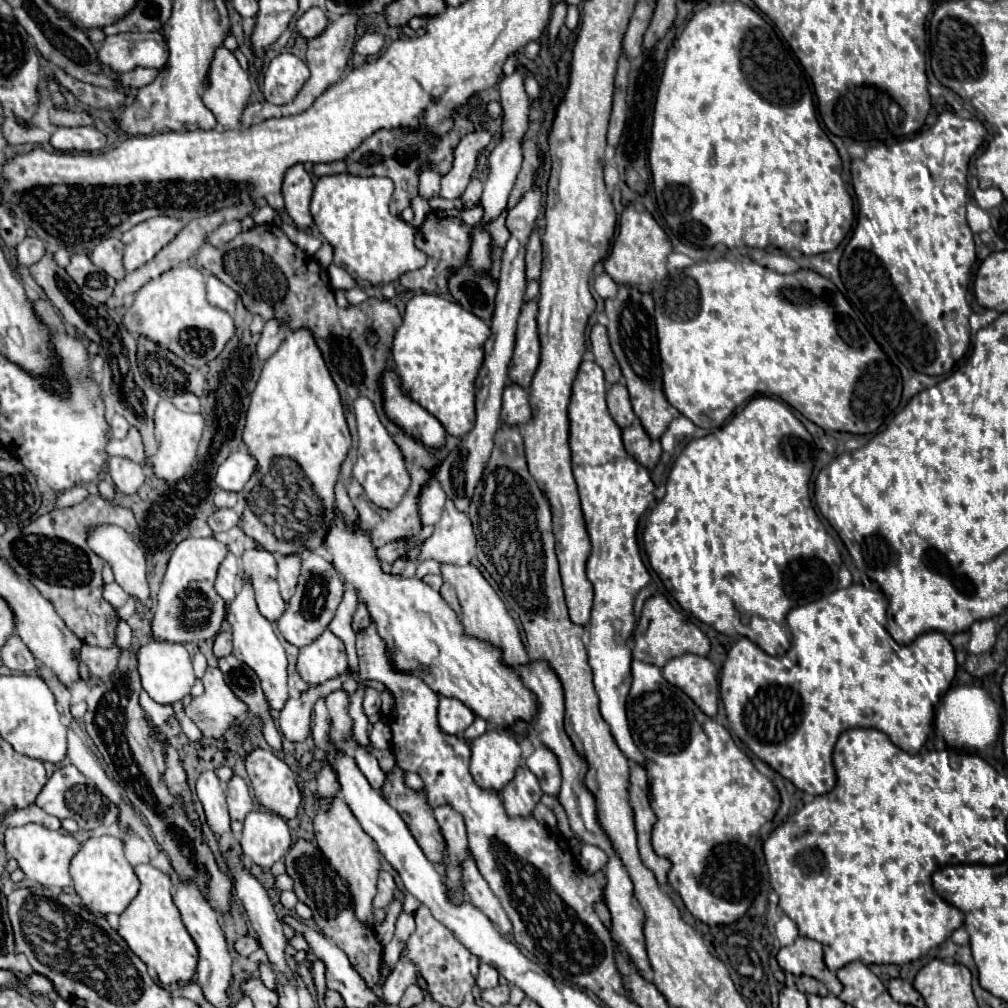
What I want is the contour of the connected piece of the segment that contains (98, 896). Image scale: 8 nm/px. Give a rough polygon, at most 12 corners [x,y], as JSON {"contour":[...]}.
{"contour":[[116,836],[88,838],[70,862],[98,914],[122,914],[138,876]]}

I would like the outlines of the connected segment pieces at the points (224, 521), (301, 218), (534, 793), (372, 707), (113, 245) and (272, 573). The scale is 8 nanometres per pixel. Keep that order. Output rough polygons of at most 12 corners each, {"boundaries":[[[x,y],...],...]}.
{"boundaries":[[[230,508],[216,510],[208,518],[214,532],[226,532],[238,524],[238,514]],[[302,164],[288,168],[282,196],[298,228],[314,226],[310,216],[312,178]],[[516,768],[502,788],[508,816],[532,814],[542,798],[536,776]],[[364,690],[362,712],[366,716],[380,712],[380,692]],[[108,238],[94,248],[90,260],[122,280],[124,244]],[[264,550],[242,554],[258,610],[270,622],[286,604],[278,592],[276,560]]]}

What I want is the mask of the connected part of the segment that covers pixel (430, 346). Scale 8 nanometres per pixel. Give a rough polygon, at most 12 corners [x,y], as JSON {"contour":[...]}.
{"contour":[[438,294],[408,300],[402,392],[450,436],[476,422],[490,328]]}

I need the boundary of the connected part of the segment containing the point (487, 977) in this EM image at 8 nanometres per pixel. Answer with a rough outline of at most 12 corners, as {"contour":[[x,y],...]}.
{"contour":[[488,964],[480,966],[478,988],[498,986],[498,972]]}

